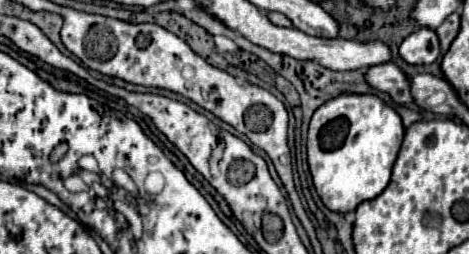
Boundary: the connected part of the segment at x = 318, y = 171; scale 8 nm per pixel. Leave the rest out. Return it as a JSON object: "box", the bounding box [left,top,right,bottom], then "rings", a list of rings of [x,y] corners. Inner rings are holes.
{"box":[308,94,404,214],"rings":[[[346,94],[322,104],[310,120],[308,166],[324,206],[346,214],[382,194],[390,182],[402,138],[404,128],[398,112],[374,94]]]}

